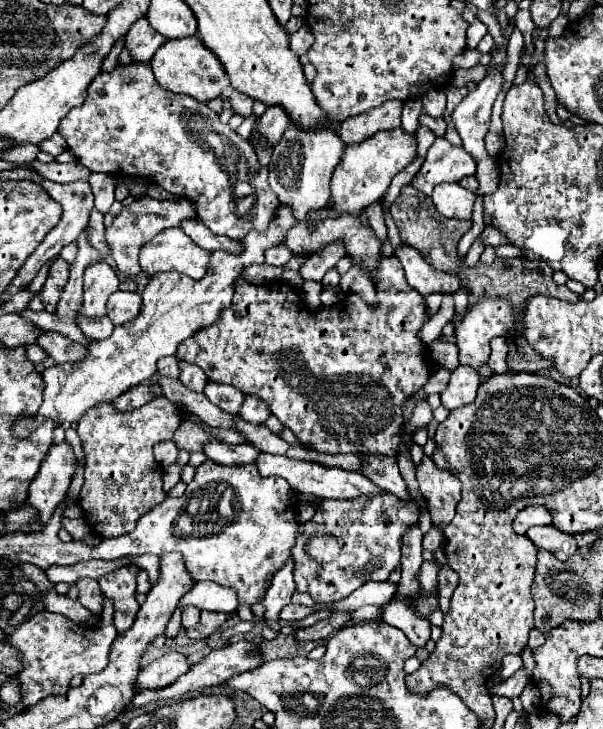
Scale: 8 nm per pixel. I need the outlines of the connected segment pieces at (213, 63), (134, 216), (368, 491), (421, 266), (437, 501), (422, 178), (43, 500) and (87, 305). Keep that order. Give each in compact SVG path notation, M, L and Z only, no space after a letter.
M182 37L182 39L168 39L152 57L150 61L152 71L156 75L156 81L172 91L172 93L184 93L184 95L192 95L194 99L208 103L216 97L220 97L220 93L230 87L228 75L224 75L224 67L220 65L220 61L216 61L216 55L196 37Z
M142 197L140 201L134 201L130 207L124 207L118 217L114 217L114 223L106 229L106 241L112 247L112 257L116 261L116 268L129 278L134 278L142 270L138 261L138 251L144 243L148 243L156 233L180 225L180 221L196 217L194 207L188 201L172 203L172 201L158 201L152 197Z
M260 453L254 465L262 477L270 477L270 475L284 477L292 485L294 491L304 495L314 495L320 499L354 499L358 495L376 495L382 491L374 483L370 483L362 473L348 473L346 469L316 465L314 461L300 461L300 459L290 459L284 455Z
M410 245L398 247L394 255L400 259L406 271L408 285L412 285L412 289L416 289L422 295L428 295L432 291L454 293L460 287L460 273L448 275L448 277L436 277L436 271L430 265L426 265L422 255Z
M424 455L424 459L416 467L416 479L420 493L428 501L432 523L448 525L460 501L460 481L444 469L436 469L436 463L428 455Z
M436 137L434 145L428 149L422 169L416 173L412 181L412 185L424 195L430 195L432 189L440 183L458 183L462 177L476 173L472 155L466 153L462 147L450 149L444 141L444 137Z
M68 443L52 445L46 459L42 461L36 479L30 485L26 501L28 505L32 505L32 509L38 511L40 527L44 527L50 521L52 511L56 511L60 501L66 497L72 473L74 473L74 453L68 447Z
M98 261L96 265L88 265L88 271L84 271L82 315L86 317L106 315L106 299L118 289L118 285L120 285L118 275L108 263Z

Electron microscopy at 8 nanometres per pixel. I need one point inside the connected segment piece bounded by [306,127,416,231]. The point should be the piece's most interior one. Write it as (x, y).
(366, 169)

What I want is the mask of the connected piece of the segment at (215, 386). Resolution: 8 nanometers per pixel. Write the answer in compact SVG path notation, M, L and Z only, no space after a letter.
M208 383L204 389L204 395L224 411L240 411L246 399L246 395L240 393L236 387L228 387L220 383Z

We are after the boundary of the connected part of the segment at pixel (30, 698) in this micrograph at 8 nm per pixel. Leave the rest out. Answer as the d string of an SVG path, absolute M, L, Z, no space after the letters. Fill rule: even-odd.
M106 599L102 621L98 627L84 627L70 621L64 615L40 611L8 635L8 643L20 651L22 669L16 673L16 681L20 685L20 705L38 703L44 697L60 695L70 689L70 679L78 673L100 673L108 663L110 645L116 639L118 631L114 627L114 607L112 601Z

